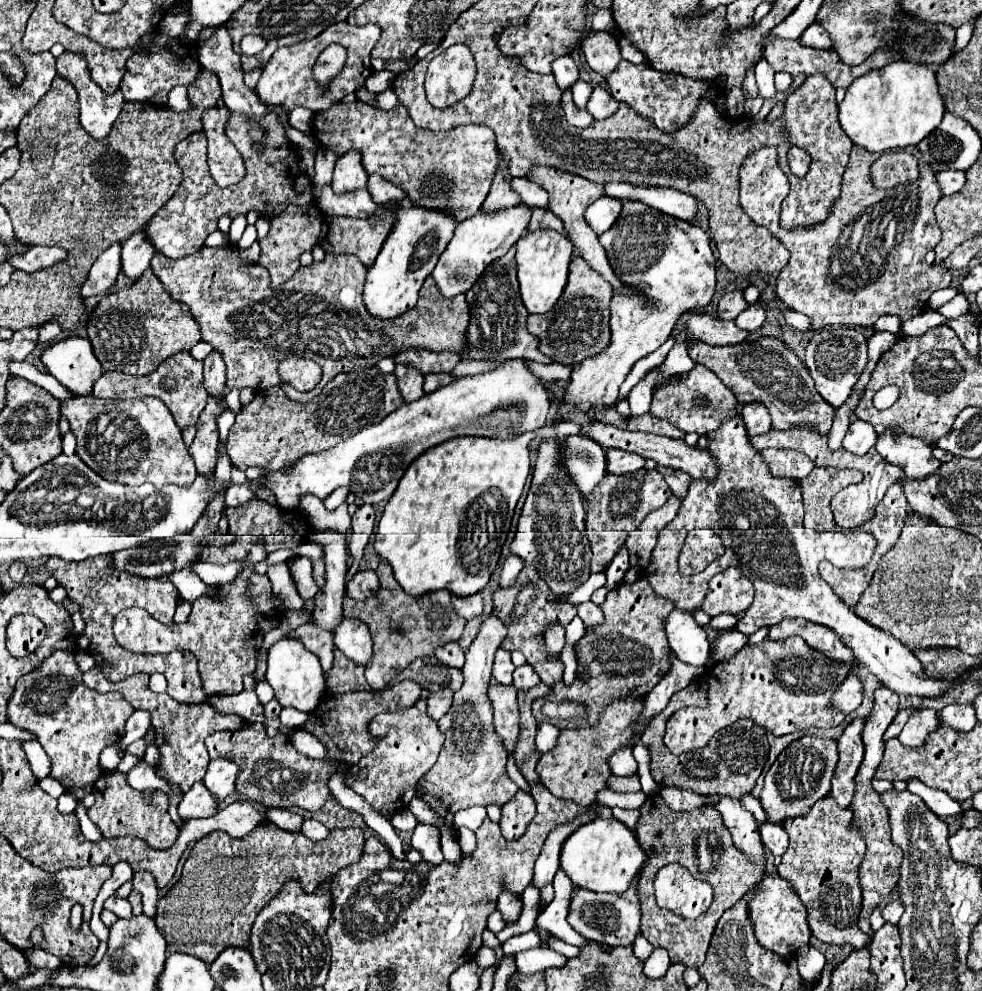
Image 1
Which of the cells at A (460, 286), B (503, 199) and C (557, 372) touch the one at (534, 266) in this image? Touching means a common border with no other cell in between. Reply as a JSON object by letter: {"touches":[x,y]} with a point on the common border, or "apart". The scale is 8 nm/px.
{"A":{"touches":[520,237]},"B":"apart","C":"apart"}

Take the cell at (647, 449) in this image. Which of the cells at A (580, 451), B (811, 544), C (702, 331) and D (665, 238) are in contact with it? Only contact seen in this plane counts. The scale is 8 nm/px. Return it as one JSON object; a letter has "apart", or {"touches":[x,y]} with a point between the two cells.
{"A":{"touches":[598,442]},"B":{"touches":[716,462]},"C":"apart","D":{"touches":[577,411]}}

